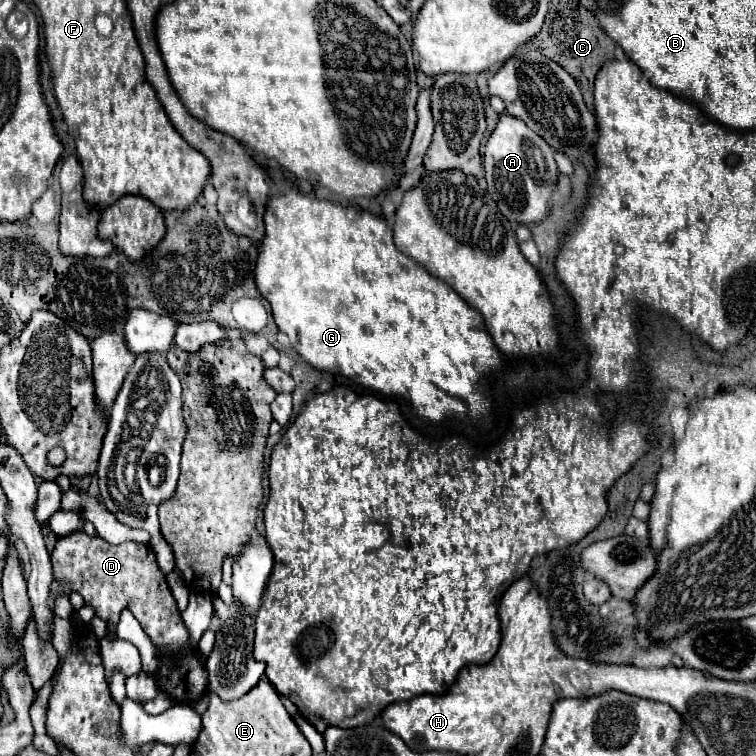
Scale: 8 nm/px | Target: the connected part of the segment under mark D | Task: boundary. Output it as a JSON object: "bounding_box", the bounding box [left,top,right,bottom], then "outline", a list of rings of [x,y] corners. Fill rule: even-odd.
{"bounding_box":[52,532,208,704],"outline":[[[74,532],[60,538],[52,550],[54,576],[60,584],[70,584],[72,592],[82,594],[84,604],[92,606],[96,616],[116,626],[120,612],[132,604],[132,614],[142,624],[158,650],[158,668],[150,674],[156,680],[160,692],[170,696],[178,704],[190,704],[200,700],[208,688],[208,672],[190,644],[188,628],[176,608],[176,600],[166,584],[164,572],[158,568],[156,556],[148,544],[124,542],[120,546],[108,544],[102,536],[88,536],[86,532]],[[196,654],[196,656],[194,656]]]}

